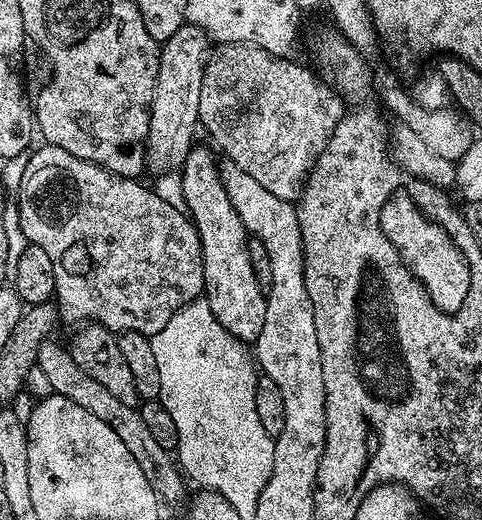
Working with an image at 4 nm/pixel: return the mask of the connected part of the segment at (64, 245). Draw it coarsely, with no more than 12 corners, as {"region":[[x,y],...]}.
{"region":[[48,142],[17,200],[57,292],[152,338],[204,293],[196,226]]}

